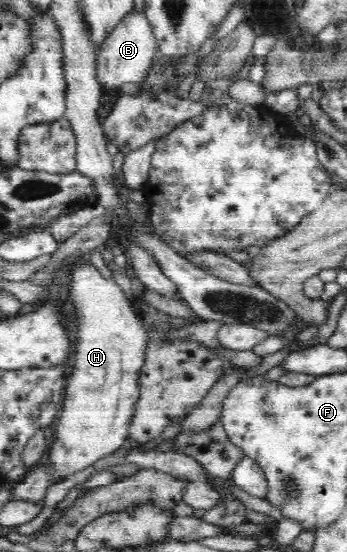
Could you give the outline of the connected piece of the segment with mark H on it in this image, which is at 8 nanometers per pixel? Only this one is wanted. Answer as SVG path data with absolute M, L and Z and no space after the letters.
M82 256L69 271L72 280L66 297L75 309L77 341L74 372L64 392L63 407L54 425L56 439L46 462L54 483L126 446L148 346L148 331L138 320L135 304L129 303L119 285L102 277L88 256Z

